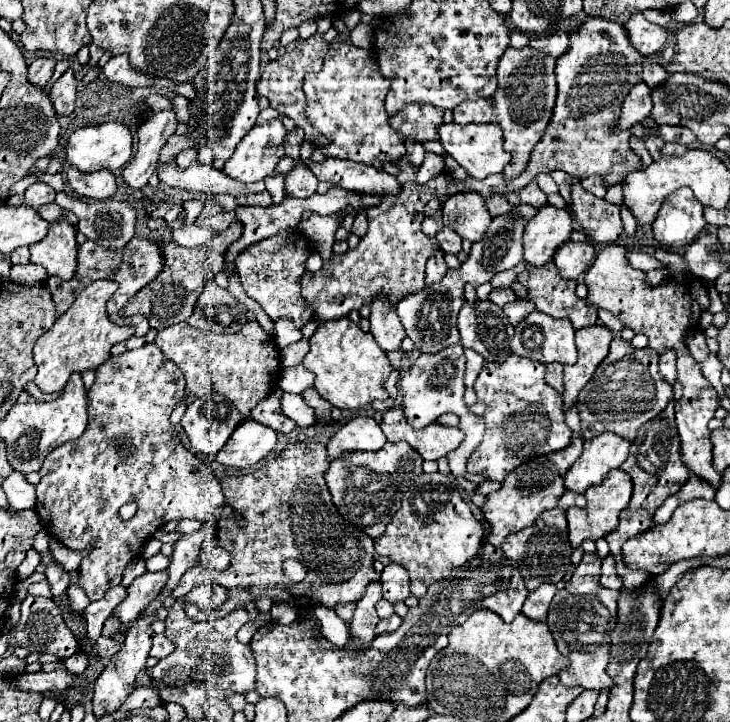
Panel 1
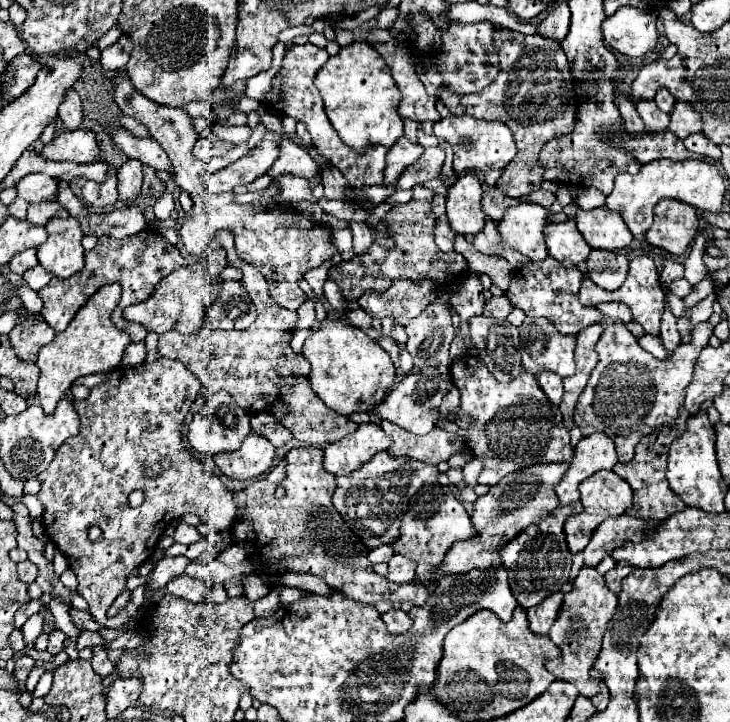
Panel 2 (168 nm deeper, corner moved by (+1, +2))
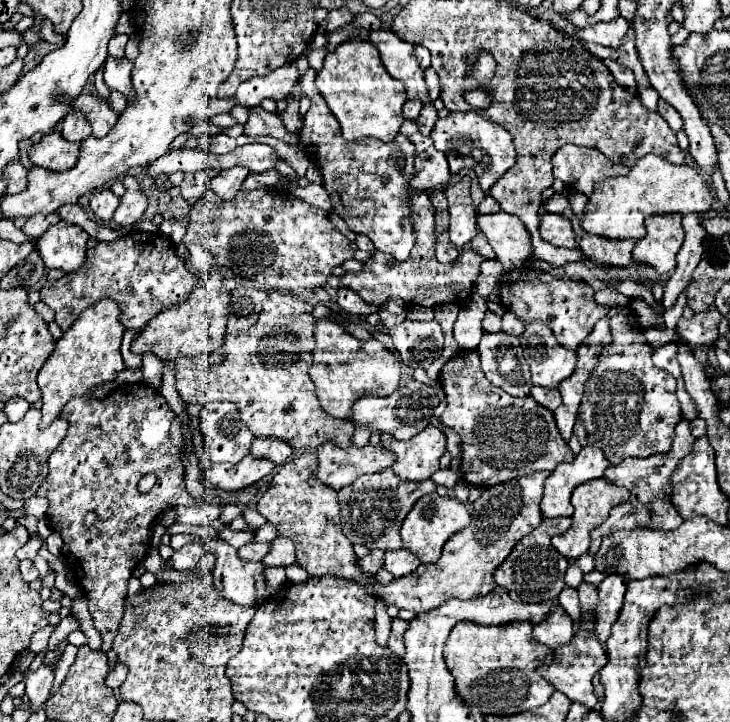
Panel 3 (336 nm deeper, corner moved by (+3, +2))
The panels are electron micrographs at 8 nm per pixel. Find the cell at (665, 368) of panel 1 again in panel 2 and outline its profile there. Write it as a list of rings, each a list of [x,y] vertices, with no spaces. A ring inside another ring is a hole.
[[[666,304],[666,310],[662,314],[662,334],[660,334],[660,338],[664,340],[664,346],[670,354],[680,346],[680,334],[678,334],[678,328],[676,328],[676,318],[674,318],[668,304]]]

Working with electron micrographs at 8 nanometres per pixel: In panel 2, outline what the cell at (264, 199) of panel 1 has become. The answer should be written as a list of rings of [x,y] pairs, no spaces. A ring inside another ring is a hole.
[[[264,174],[264,176],[260,176],[260,178],[256,178],[254,182],[250,182],[250,184],[246,184],[246,186],[242,186],[242,188],[236,188],[236,192],[262,192],[262,190],[266,190],[266,186],[270,184],[272,180],[270,180],[270,176],[268,174]]]

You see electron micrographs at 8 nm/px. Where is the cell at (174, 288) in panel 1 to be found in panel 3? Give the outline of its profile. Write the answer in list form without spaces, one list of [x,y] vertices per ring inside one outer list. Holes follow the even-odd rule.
[[[212,270],[200,278],[188,300],[162,310],[134,336],[132,352],[152,352],[158,358],[174,360],[176,356],[196,356],[218,350],[226,334],[226,316],[230,302],[230,292],[222,286],[222,280],[224,278],[220,270]]]

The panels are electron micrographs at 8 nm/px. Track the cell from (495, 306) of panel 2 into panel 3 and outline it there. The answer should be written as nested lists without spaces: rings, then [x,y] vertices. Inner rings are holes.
[[[488,310],[486,316],[484,316],[484,320],[482,320],[482,328],[484,328],[486,332],[498,332],[500,326],[502,326],[502,318],[500,318],[498,314],[494,314],[494,312]]]

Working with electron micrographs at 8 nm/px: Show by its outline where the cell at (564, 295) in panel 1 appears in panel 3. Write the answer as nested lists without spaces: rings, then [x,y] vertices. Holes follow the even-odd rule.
[[[536,270],[504,272],[500,276],[500,300],[510,312],[522,318],[522,322],[544,322],[554,332],[556,340],[570,350],[576,350],[580,342],[584,342],[584,338],[590,334],[594,324],[602,320],[610,310],[594,302],[594,290],[590,284]]]

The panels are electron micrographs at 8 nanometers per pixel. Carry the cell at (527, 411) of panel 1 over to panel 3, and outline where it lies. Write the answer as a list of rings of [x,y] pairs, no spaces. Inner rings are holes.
[[[460,352],[450,358],[440,370],[440,384],[448,404],[440,422],[456,430],[462,438],[460,470],[468,484],[488,488],[536,470],[552,472],[560,462],[574,458],[556,428],[554,414],[532,396],[516,398],[488,382],[476,352]]]

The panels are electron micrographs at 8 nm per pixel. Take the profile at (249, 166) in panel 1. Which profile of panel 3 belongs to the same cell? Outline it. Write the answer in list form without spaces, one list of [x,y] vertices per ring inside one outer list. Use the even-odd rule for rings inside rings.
[[[236,166],[236,168],[232,168],[232,170],[222,170],[220,174],[216,174],[212,180],[210,180],[210,190],[218,196],[218,198],[222,198],[222,200],[232,200],[236,194],[238,194],[238,190],[240,190],[240,186],[242,186],[242,182],[246,180],[246,176],[248,176],[250,172],[244,168],[244,166]]]

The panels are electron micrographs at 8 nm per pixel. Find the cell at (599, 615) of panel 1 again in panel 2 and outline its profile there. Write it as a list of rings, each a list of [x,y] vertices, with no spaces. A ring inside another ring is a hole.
[[[584,566],[578,574],[578,578],[572,582],[572,592],[564,594],[564,604],[558,614],[556,624],[550,630],[550,638],[554,644],[562,648],[562,656],[556,664],[546,664],[546,668],[556,676],[556,680],[572,682],[578,692],[586,698],[594,698],[600,690],[600,674],[594,670],[594,660],[600,652],[602,636],[606,632],[606,626],[610,618],[614,616],[614,610],[618,608],[618,598],[612,594],[604,582],[604,576],[598,574],[596,568]]]

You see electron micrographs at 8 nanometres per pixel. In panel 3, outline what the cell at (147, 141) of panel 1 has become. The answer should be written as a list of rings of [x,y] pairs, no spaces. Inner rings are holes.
[[[126,174],[122,184],[124,184],[126,192],[120,198],[120,206],[114,212],[114,222],[120,224],[120,226],[130,226],[130,224],[136,224],[142,218],[142,214],[148,206],[148,200],[146,200],[144,192],[140,190],[138,180],[134,176]]]

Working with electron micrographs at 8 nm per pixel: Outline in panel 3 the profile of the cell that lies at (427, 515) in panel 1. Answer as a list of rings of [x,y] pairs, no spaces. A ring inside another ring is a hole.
[[[432,492],[432,494],[422,496],[414,504],[414,508],[408,512],[408,516],[402,522],[400,536],[402,536],[402,542],[404,542],[406,550],[416,554],[422,564],[430,564],[430,562],[436,562],[440,558],[442,546],[446,544],[446,540],[452,534],[466,528],[468,524],[470,524],[470,514],[468,514],[468,508],[462,502],[458,502],[456,498],[440,496],[440,494]]]

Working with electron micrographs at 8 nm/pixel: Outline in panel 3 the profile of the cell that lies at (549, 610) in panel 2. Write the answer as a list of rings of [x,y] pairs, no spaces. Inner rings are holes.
[[[562,606],[560,610],[552,610],[542,622],[534,624],[534,638],[540,644],[546,644],[550,648],[562,646],[572,638],[572,618],[566,614]]]

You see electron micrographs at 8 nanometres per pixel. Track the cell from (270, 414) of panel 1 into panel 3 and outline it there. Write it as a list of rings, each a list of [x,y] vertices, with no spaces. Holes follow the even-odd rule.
[[[254,438],[250,452],[256,458],[270,458],[276,466],[280,466],[292,456],[292,446],[280,438]]]

